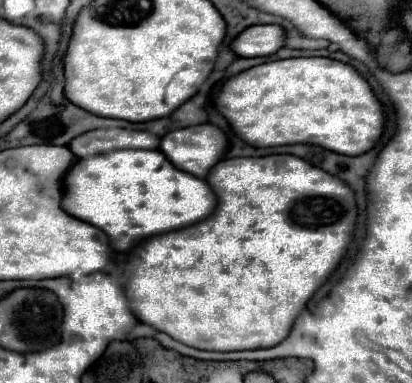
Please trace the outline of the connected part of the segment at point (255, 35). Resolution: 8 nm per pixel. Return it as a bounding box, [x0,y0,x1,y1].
[232,26,286,58]

